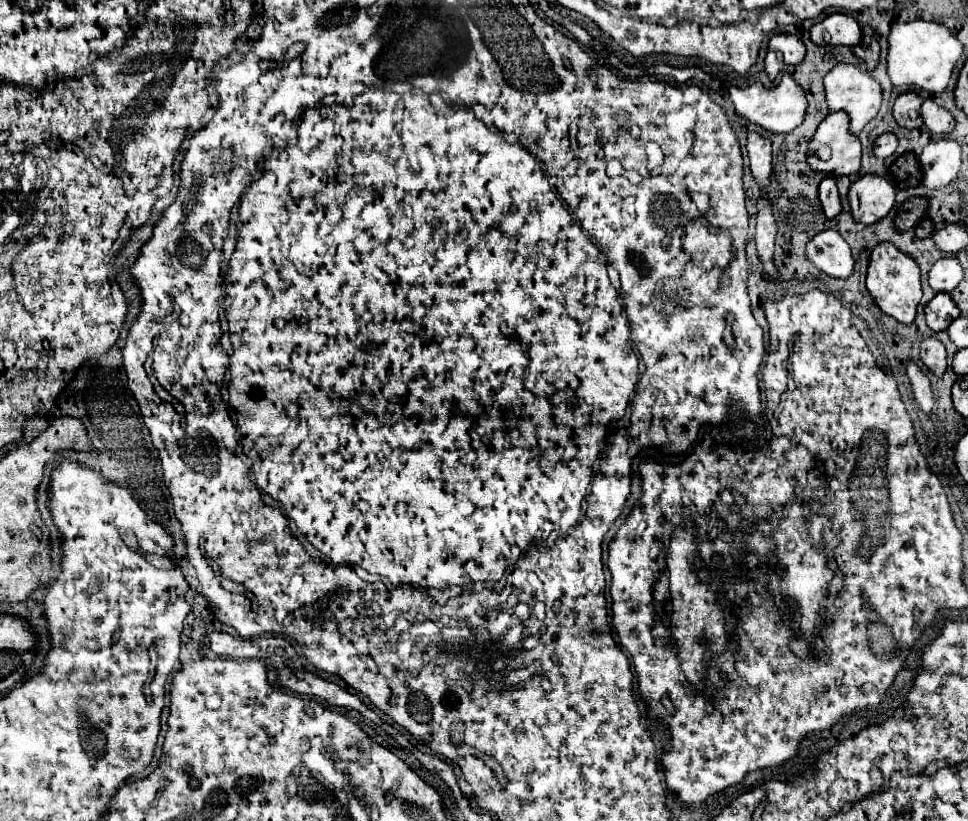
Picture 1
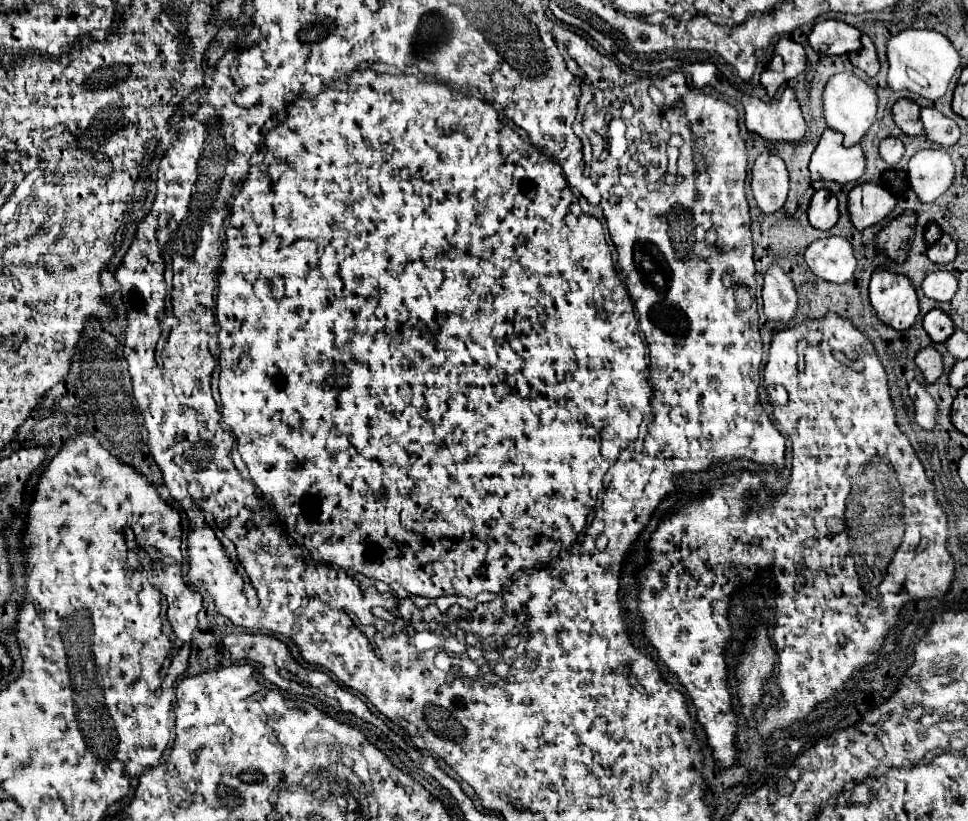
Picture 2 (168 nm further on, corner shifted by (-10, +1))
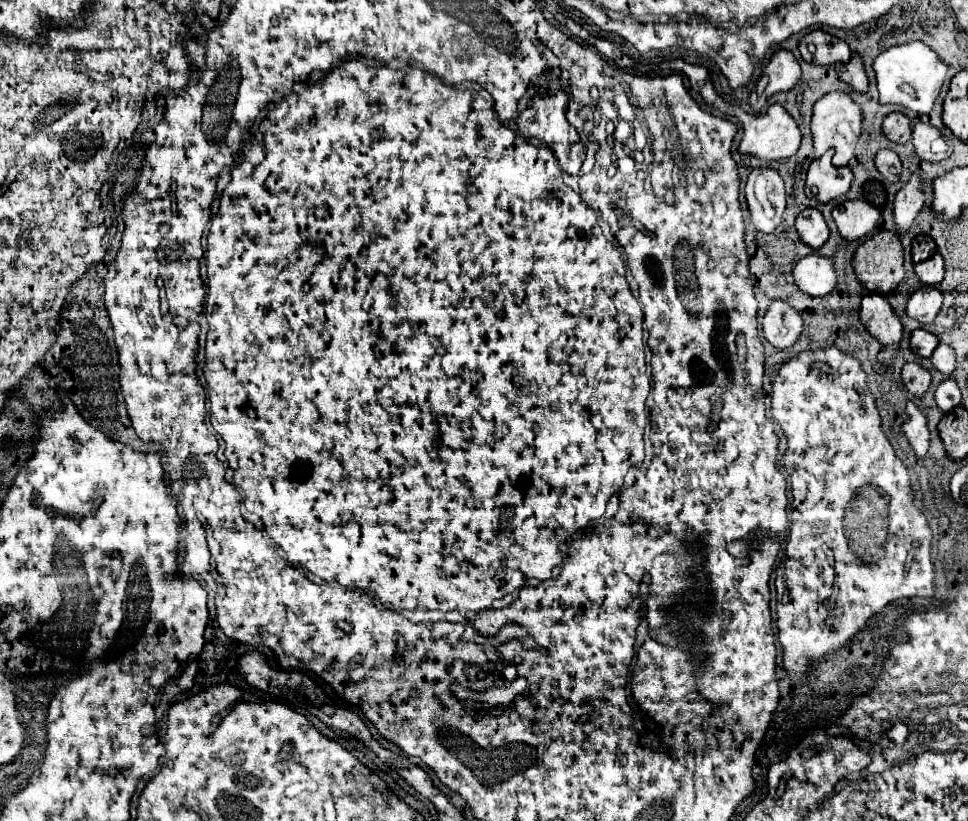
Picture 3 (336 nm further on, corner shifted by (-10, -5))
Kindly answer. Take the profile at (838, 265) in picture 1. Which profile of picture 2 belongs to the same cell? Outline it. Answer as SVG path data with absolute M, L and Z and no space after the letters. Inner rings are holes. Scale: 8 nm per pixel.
M841 236L815 240L805 250L805 262L815 276L833 284L849 282L855 272L855 256L851 250L851 242Z

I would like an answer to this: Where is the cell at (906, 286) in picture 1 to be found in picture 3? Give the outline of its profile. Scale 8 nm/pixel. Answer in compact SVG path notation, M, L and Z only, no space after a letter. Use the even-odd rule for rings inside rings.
M869 292L863 296L861 322L881 344L897 344L903 338L903 324L885 294Z

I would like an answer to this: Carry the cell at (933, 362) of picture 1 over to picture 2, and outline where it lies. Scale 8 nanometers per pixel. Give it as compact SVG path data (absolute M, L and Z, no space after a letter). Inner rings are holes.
M927 346L915 354L915 366L923 372L927 384L937 382L937 378L943 374L941 354L933 346Z

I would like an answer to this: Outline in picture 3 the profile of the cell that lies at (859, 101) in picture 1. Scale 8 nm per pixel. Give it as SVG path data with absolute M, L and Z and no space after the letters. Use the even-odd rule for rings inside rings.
M829 92L827 96L819 98L813 106L813 120L811 120L811 132L813 132L813 156L821 156L825 150L835 148L833 162L837 166L847 166L847 162L853 158L855 144L861 136L861 124L863 124L863 110L861 106L849 98L847 92Z

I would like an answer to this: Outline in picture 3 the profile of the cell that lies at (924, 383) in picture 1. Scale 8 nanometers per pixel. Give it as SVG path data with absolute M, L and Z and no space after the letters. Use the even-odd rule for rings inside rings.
M911 400L907 402L907 422L903 424L903 432L909 440L909 444L913 446L917 456L925 456L929 450L929 428L927 428L927 416L921 412L921 408L917 404L913 404Z

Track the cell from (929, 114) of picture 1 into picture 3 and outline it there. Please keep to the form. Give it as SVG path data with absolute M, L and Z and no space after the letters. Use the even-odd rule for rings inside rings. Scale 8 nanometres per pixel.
M917 122L913 126L913 146L915 146L915 152L919 158L927 160L927 162L939 162L945 158L945 154L937 154L931 150L931 144L941 138L941 132L927 124L927 122Z

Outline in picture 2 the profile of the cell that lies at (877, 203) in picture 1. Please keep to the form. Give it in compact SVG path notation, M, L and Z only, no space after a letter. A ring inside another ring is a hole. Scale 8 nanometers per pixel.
M857 184L847 196L847 210L851 224L857 230L865 230L881 222L895 208L895 198L879 184Z

